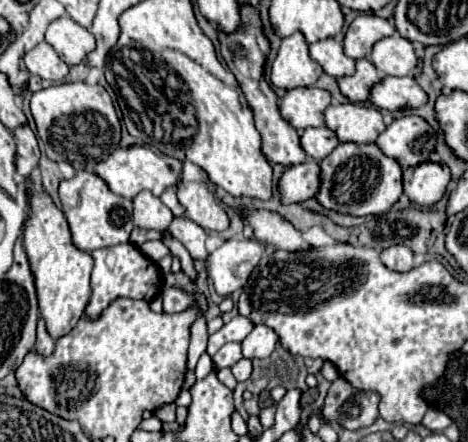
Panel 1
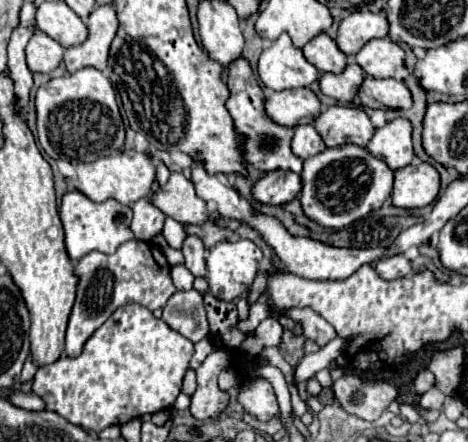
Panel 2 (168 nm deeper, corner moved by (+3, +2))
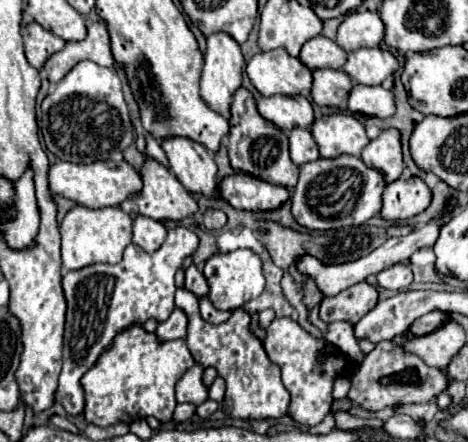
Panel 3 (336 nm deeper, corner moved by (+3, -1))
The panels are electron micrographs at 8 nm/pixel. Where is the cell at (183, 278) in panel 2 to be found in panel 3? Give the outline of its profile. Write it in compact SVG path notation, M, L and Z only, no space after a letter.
M186 289L176 291L176 307L188 317L186 343L194 361L204 367L214 367L226 381L226 395L222 401L226 415L232 419L280 419L286 415L290 395L282 385L280 367L268 359L262 341L252 333L250 313L246 309L236 309L228 321L212 325L200 317L198 303Z

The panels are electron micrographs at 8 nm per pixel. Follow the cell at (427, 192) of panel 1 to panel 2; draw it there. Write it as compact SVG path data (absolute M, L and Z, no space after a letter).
M430 164L404 166L394 174L392 204L400 208L424 208L436 200L440 174Z

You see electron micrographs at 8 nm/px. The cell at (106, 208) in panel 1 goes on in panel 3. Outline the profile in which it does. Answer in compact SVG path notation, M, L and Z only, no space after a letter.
M76 205L60 225L62 272L82 269L94 263L118 263L126 245L132 241L132 219L116 207L88 209Z

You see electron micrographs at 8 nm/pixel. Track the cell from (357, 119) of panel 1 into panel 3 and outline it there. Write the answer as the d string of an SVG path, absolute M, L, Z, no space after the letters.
M332 113L318 119L310 133L318 143L320 157L334 159L340 155L360 157L360 151L368 145L368 137L364 125L348 113Z

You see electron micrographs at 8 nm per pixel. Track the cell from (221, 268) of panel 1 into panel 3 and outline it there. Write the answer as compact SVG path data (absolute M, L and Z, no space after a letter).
M236 249L228 255L214 255L204 265L204 277L210 285L210 301L220 311L234 311L246 305L250 299L256 299L264 291L264 275L262 275L262 261L250 249Z

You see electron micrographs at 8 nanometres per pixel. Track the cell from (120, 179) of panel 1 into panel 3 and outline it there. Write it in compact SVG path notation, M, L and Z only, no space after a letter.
M56 161L48 169L48 185L50 185L52 193L58 193L78 205L84 205L90 209L102 209L102 207L118 205L124 199L132 197L136 191L140 191L140 173L126 161L122 161L122 163L96 161L90 165Z

